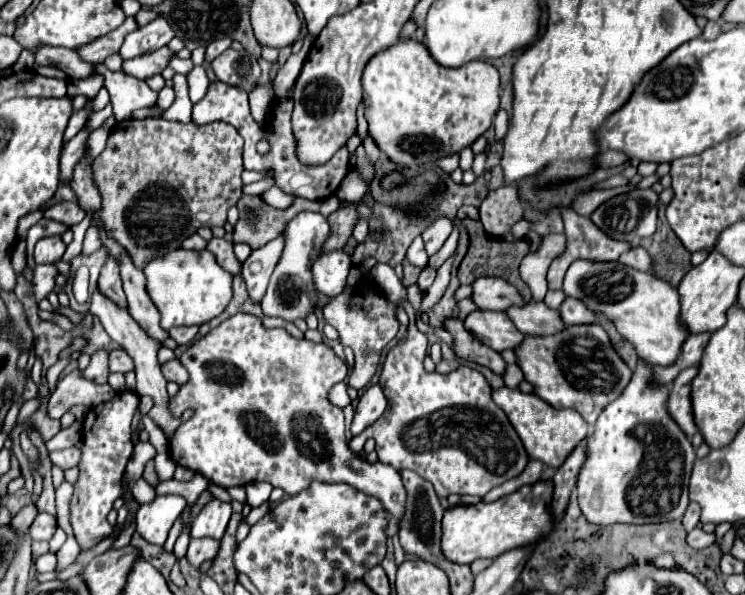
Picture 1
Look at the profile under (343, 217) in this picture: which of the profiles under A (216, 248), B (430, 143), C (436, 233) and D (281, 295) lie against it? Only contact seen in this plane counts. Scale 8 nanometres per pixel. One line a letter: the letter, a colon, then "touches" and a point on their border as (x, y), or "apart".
A: apart
B: apart
C: apart
D: touches (328, 234)

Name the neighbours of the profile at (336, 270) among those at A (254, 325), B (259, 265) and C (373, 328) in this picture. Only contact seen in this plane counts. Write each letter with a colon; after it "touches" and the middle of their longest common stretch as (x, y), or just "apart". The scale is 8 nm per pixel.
A: apart
B: apart
C: touches (340, 291)

